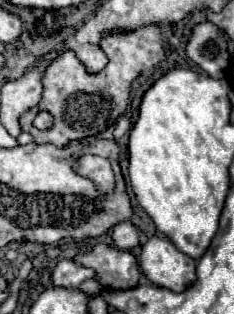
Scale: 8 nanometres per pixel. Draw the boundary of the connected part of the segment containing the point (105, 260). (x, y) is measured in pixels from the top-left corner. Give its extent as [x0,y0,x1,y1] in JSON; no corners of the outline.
[76,244,140,290]

